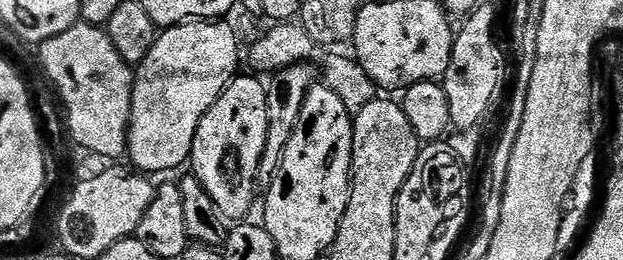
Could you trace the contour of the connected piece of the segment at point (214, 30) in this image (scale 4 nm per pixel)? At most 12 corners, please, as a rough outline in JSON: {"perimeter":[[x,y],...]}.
{"perimeter":[[226,19],[162,29],[137,66],[126,155],[188,163],[235,79]]}

